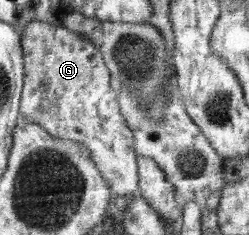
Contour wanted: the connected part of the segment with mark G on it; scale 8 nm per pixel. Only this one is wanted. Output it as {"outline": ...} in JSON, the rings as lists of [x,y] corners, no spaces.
{"outline":[[[34,21],[23,32],[26,52],[21,114],[56,138],[77,140],[90,152],[109,187],[118,195],[138,196],[139,162],[134,131],[122,114],[118,88],[101,48],[62,25]]]}

